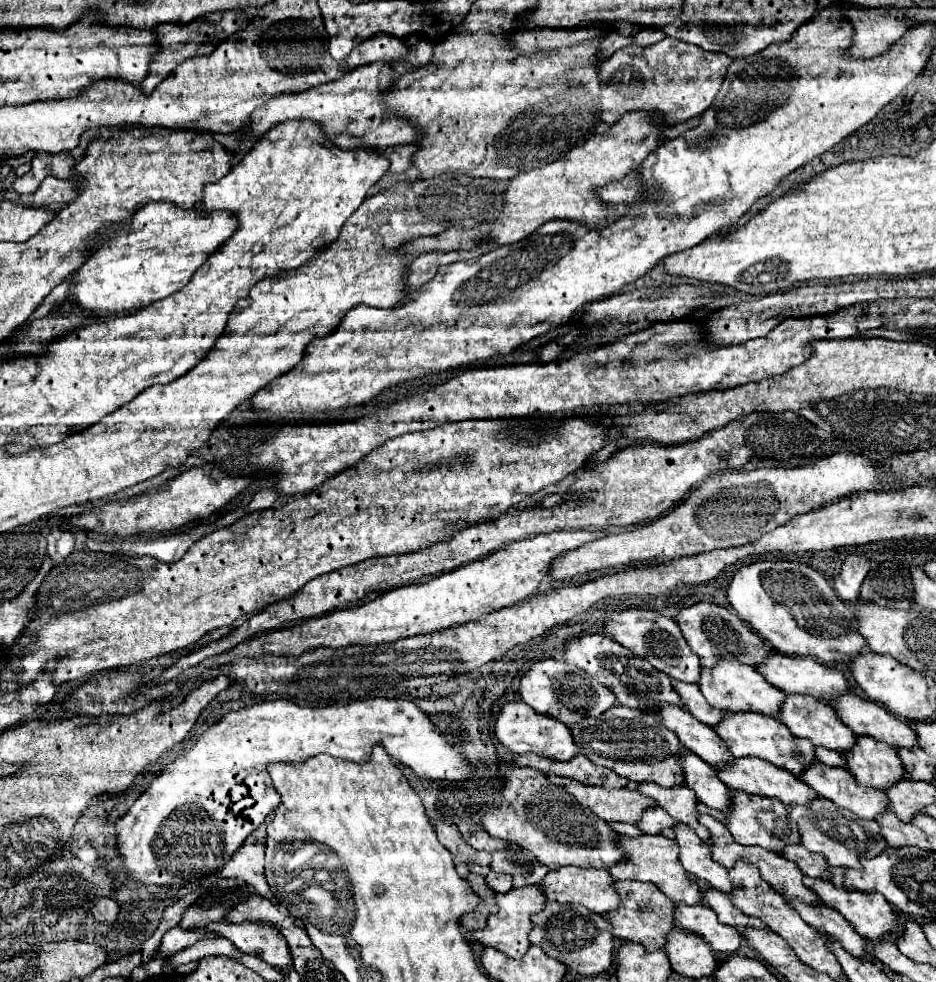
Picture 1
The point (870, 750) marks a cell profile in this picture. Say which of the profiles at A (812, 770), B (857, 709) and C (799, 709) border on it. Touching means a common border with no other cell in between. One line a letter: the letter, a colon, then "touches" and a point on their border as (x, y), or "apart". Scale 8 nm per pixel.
A: touches (862, 784)
B: touches (877, 740)
C: touches (851, 746)

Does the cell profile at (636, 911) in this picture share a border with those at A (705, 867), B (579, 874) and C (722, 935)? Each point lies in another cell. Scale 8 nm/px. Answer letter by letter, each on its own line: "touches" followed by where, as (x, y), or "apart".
A: apart
B: touches (618, 898)
C: touches (673, 915)

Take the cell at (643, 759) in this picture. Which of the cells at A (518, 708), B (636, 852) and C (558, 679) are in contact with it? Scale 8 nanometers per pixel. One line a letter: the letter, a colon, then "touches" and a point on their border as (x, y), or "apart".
A: touches (573, 740)
B: apart
C: touches (593, 716)

